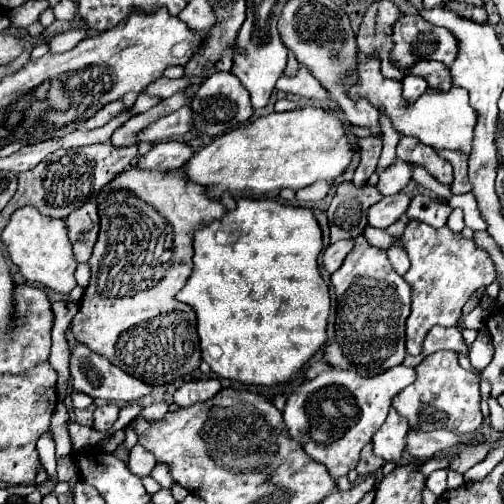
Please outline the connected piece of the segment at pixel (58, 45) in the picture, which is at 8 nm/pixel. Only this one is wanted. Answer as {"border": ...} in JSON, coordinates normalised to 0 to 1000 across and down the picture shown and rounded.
{"border":[[[169,56],[145,58],[129,65],[113,67],[97,83],[99,99],[121,105],[147,95],[173,69]]]}

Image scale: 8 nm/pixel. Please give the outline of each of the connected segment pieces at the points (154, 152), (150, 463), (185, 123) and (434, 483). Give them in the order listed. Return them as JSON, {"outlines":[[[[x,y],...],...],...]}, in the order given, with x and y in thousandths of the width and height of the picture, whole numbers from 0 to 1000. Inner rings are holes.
{"outlines":[[[[313,282],[298,302],[274,313],[270,329],[282,337],[349,337],[373,321],[381,298],[365,282]]],[[[270,881],[270,885],[258,893],[254,929],[258,929],[270,944],[294,944],[298,933],[306,929],[306,921],[310,921],[306,901],[302,901],[302,897],[290,897],[290,889],[282,889],[282,881]]],[[[377,206],[361,210],[353,222],[325,230],[317,238],[310,238],[306,246],[298,246],[290,258],[282,258],[274,266],[274,274],[282,282],[310,282],[310,278],[333,278],[341,270],[365,270],[369,262],[377,262],[385,250],[385,222],[377,214]]],[[[865,933],[857,937],[849,948],[849,968],[861,978],[869,988],[877,976],[887,972],[887,935],[885,933]]]]}

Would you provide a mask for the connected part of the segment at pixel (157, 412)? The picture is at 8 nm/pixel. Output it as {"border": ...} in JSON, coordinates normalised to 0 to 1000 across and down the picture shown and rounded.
{"border":[[[313,798],[313,802],[298,802],[282,813],[282,829],[286,833],[317,833],[325,821],[333,817],[333,802]]]}

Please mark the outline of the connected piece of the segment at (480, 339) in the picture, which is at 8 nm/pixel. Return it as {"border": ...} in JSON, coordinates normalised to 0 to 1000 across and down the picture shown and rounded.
{"border":[[[964,651],[948,655],[948,667],[933,690],[933,722],[946,736],[956,736],[974,718],[980,704],[980,687],[972,683],[972,659],[964,659]]]}

